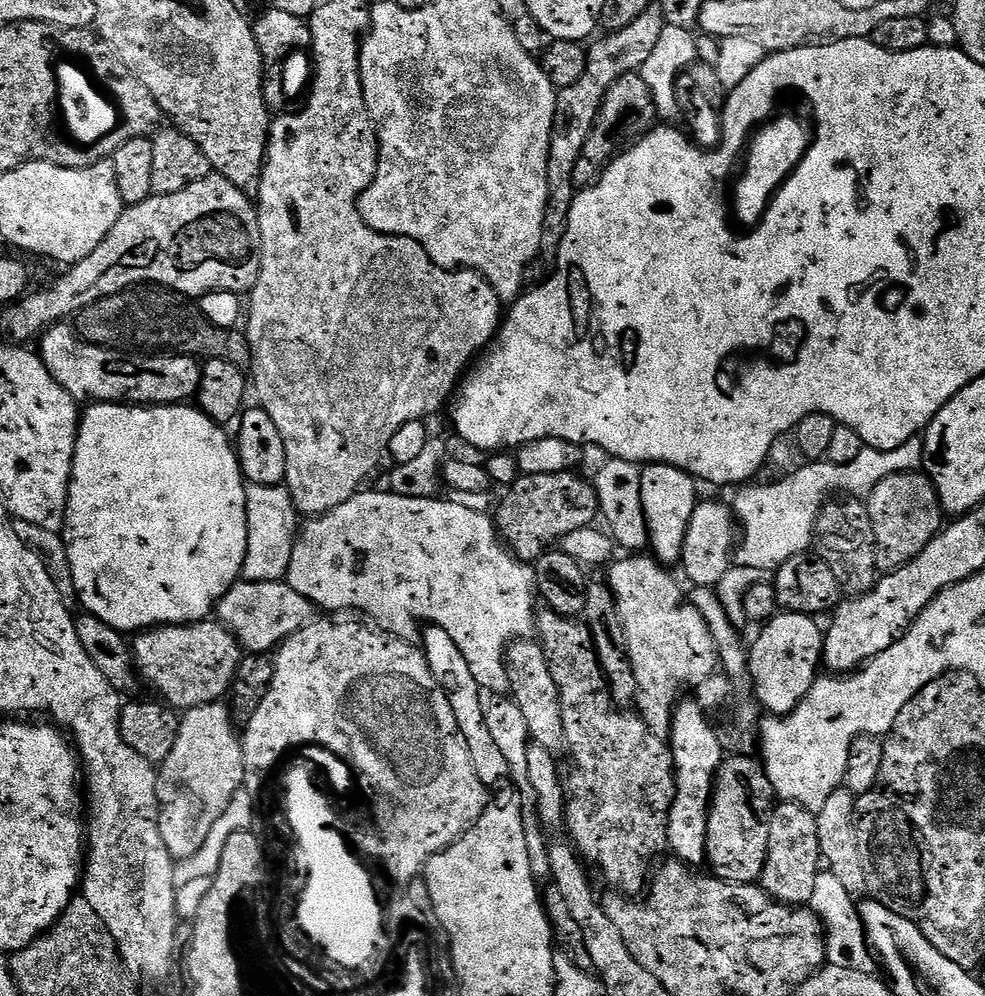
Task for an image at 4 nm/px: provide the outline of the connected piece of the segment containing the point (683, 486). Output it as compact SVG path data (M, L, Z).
M645 464L640 469L642 482L642 510L646 514L650 552L665 566L679 565L684 554L686 530L698 503L698 481L686 470L669 464Z

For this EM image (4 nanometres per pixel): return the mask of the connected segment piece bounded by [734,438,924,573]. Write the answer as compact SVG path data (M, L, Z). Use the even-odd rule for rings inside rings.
M917 438L902 442L894 450L878 450L877 448L865 447L854 462L845 464L830 464L827 462L808 462L797 472L781 478L777 484L760 484L752 482L741 487L734 503L734 515L738 521L738 528L742 535L734 549L734 560L737 565L744 568L757 568L760 572L771 573L780 568L782 562L786 562L795 556L803 556L813 547L816 535L816 519L820 517L820 511L826 501L833 494L851 494L856 498L866 498L882 482L882 478L890 478L892 474L917 471L924 463L924 441Z

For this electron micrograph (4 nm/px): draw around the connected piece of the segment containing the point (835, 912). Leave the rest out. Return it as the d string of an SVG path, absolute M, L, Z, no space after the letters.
M821 870L814 878L814 894L810 907L824 925L824 955L827 963L858 970L859 973L877 975L878 961L864 936L857 901L846 890L846 886L842 886L842 881L834 878L832 872Z

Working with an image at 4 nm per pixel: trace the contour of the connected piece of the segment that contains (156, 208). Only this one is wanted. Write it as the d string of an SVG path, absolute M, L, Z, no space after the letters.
M213 174L202 178L202 182L190 182L190 186L178 190L178 194L153 194L146 202L127 205L118 222L114 222L114 230L102 238L102 246L98 246L90 258L71 265L65 271L68 273L58 277L49 288L41 292L29 291L15 304L3 309L4 328L12 335L9 337L16 342L35 341L52 325L75 317L103 296L113 296L137 286L170 288L189 298L199 298L211 292L251 293L260 280L262 234L257 205L248 195L245 189L234 186L234 182Z

